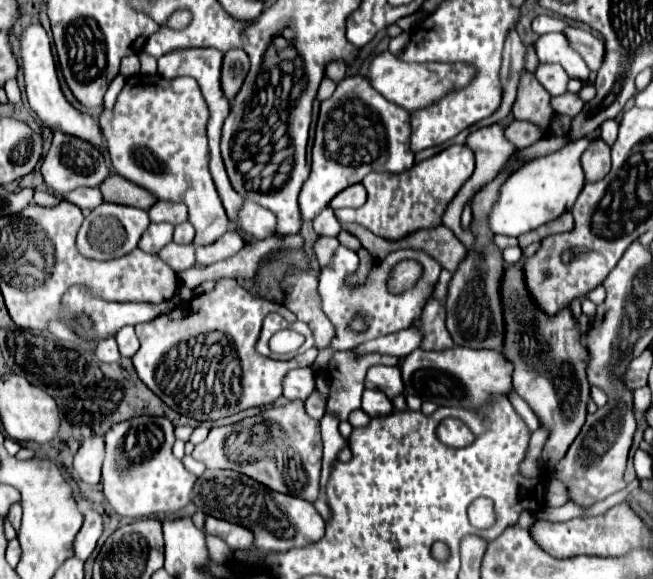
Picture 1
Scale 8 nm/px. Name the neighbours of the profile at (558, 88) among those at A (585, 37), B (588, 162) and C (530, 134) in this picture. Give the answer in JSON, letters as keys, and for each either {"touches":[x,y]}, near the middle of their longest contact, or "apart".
{"A":"apart","B":"apart","C":"apart"}

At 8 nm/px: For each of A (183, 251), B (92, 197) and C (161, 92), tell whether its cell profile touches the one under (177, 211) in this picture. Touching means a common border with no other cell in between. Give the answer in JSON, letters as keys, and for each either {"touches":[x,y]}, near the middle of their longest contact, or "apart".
{"A":"apart","B":"apart","C":{"touches":[179,201]}}

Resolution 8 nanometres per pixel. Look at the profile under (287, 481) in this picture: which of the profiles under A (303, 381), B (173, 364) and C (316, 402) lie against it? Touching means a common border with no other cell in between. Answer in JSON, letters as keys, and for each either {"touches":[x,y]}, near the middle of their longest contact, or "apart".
{"A":{"touches":[294,399]},"B":{"touches":[269,404]},"C":{"touches":[307,413]}}

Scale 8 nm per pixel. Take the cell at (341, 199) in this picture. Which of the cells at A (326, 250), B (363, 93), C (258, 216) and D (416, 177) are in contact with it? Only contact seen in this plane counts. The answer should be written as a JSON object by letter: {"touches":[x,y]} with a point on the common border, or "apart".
{"A":"apart","B":{"touches":[343,190]},"C":"apart","D":{"touches":[359,206]}}

